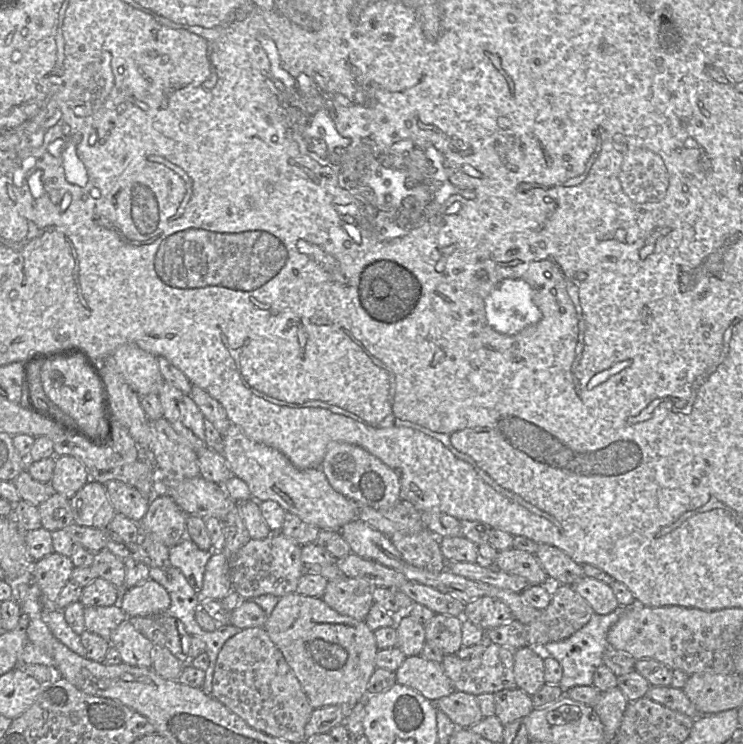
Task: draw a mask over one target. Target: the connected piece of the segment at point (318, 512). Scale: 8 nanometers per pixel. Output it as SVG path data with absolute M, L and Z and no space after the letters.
M233 423L223 435L221 454L225 457L233 475L248 485L252 499L258 502L275 501L286 513L294 514L320 530L339 532L345 524L360 520L359 504L336 492L320 468L295 467L279 450L254 441Z

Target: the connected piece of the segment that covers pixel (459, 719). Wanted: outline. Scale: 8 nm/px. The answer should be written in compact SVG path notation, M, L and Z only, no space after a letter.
M454 691L439 699L435 705L457 728L470 728L484 718L476 696L464 692Z

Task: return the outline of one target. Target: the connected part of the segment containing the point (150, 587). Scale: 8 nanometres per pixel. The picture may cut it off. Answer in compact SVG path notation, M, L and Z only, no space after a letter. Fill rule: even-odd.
M149 579L126 591L121 591L118 605L130 618L164 614L170 602L170 596L165 588Z

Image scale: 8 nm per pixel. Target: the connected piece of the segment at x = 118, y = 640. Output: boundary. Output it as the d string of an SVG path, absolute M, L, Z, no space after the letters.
M128 619L112 632L109 643L118 650L123 663L137 667L151 667L154 645L137 631Z

